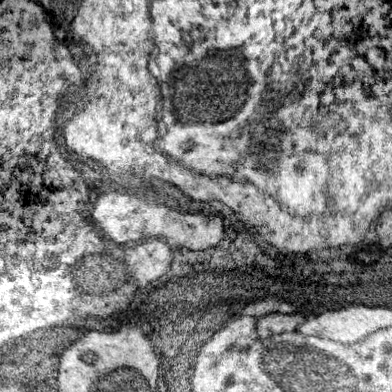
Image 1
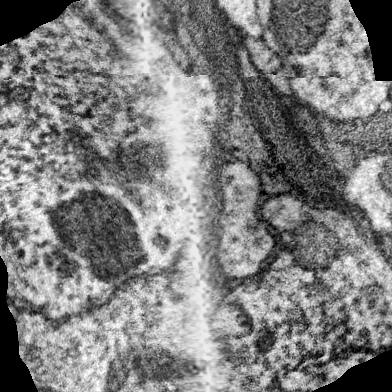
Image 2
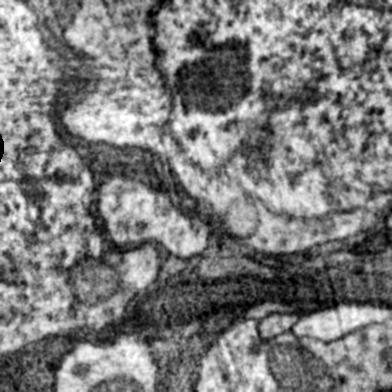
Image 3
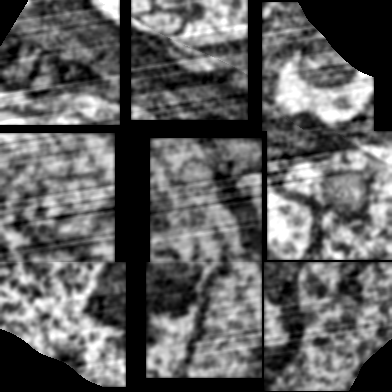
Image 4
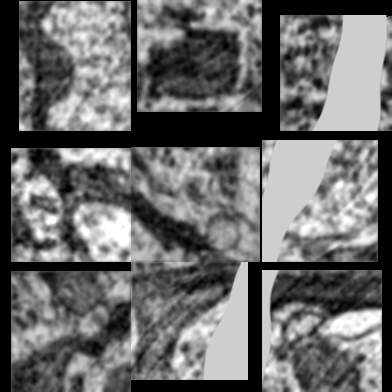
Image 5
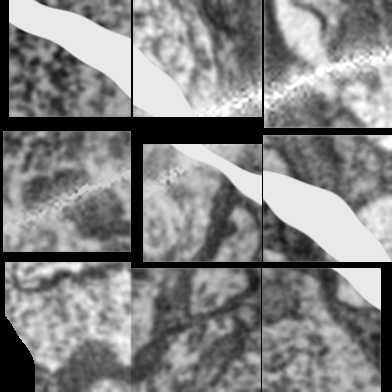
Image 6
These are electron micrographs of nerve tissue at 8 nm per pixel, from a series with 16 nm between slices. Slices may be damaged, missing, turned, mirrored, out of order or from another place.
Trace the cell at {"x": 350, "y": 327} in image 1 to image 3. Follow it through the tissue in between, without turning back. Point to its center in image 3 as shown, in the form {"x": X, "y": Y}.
{"x": 331, "y": 324}

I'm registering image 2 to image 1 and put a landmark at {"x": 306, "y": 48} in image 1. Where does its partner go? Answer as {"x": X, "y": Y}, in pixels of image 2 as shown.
{"x": 41, "y": 143}

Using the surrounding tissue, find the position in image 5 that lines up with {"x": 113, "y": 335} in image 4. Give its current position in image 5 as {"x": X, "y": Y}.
{"x": 199, "y": 22}

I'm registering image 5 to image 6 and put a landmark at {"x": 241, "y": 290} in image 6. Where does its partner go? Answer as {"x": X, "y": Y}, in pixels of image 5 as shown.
{"x": 95, "y": 257}

